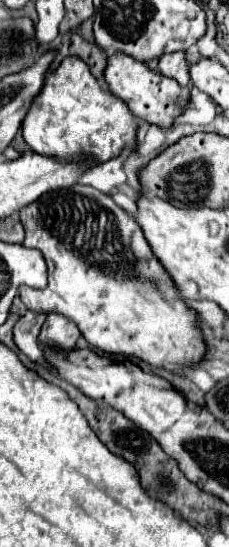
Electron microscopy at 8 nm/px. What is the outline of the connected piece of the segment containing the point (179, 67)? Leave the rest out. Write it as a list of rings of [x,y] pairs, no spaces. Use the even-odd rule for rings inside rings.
[[[184,51],[162,55],[158,59],[158,73],[166,75],[170,79],[176,79],[180,83],[180,87],[188,87],[190,77],[188,77],[188,63],[184,59]]]

